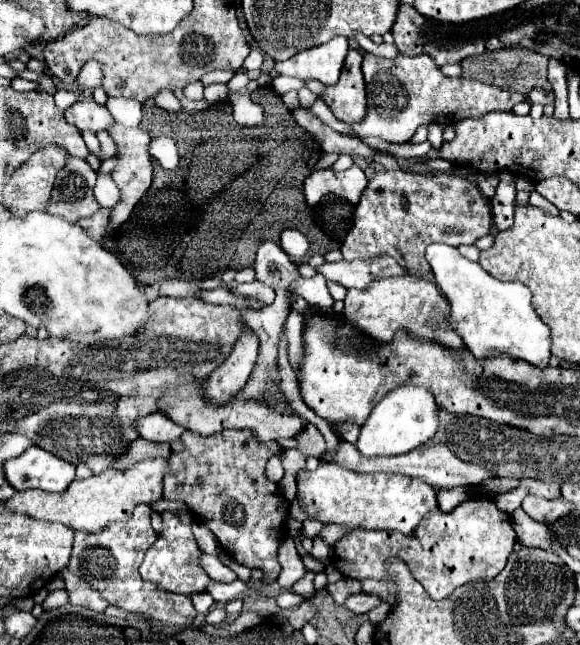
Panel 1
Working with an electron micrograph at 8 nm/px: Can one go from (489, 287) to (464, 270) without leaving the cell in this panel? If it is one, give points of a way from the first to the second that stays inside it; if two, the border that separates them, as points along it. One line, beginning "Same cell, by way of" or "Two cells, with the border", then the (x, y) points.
Same cell, by way of (477, 281)

